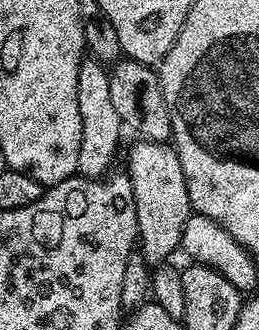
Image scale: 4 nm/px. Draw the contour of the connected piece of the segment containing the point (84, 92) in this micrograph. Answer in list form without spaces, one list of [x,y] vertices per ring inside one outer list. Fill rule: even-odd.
[[[90,57],[84,58],[77,73],[77,109],[81,109],[81,154],[77,156],[78,174],[84,179],[102,179],[112,170],[111,162],[119,151],[119,138],[125,134],[125,128],[117,117],[117,108],[109,94],[108,68]]]

